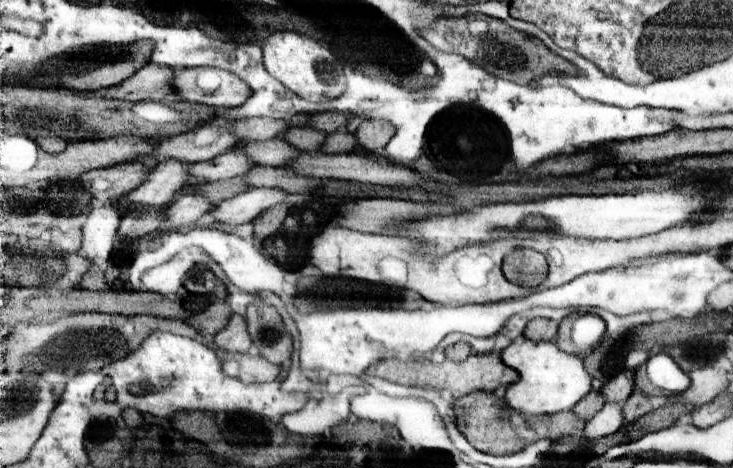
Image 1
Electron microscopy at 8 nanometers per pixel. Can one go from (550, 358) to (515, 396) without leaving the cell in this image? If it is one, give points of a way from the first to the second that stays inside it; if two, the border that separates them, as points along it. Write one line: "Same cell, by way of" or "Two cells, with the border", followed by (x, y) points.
Same cell, by way of (550, 375)

